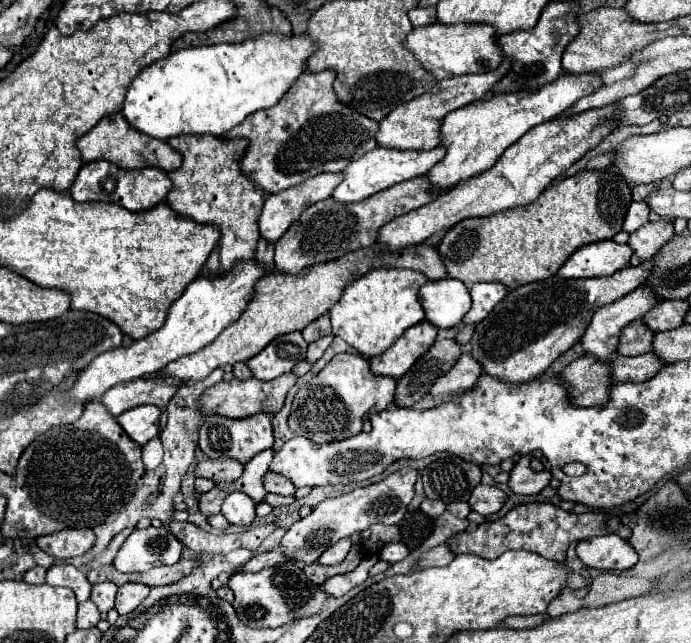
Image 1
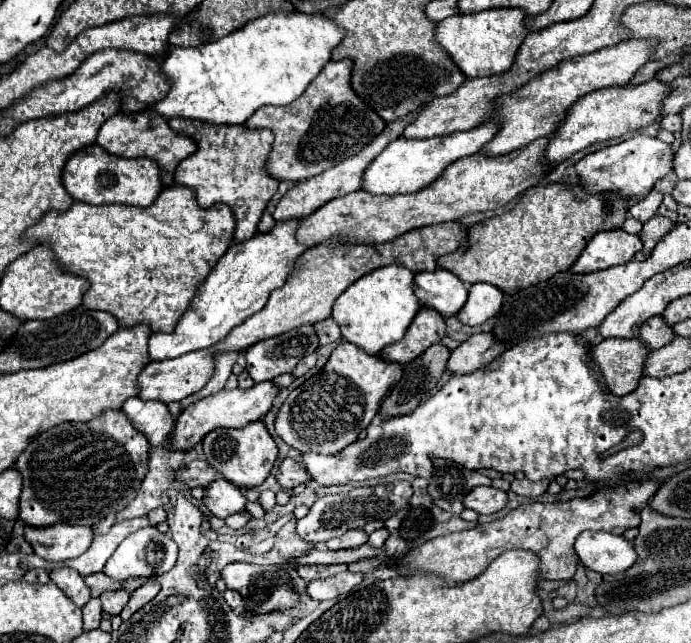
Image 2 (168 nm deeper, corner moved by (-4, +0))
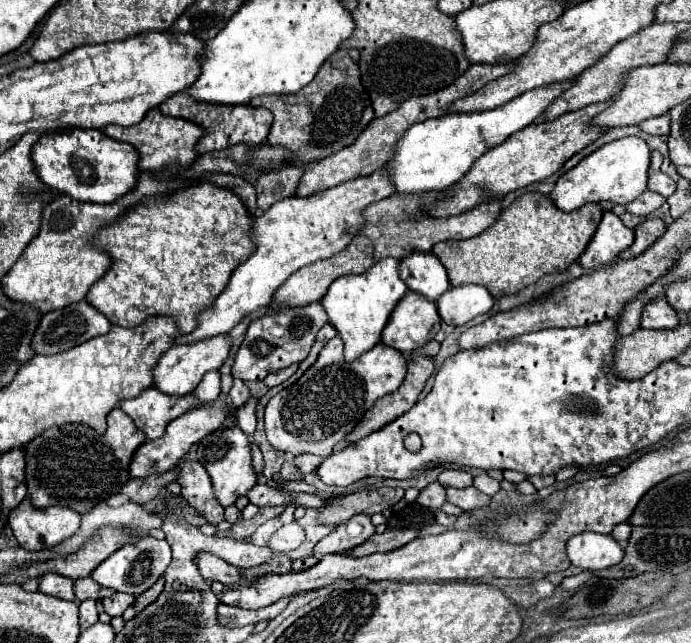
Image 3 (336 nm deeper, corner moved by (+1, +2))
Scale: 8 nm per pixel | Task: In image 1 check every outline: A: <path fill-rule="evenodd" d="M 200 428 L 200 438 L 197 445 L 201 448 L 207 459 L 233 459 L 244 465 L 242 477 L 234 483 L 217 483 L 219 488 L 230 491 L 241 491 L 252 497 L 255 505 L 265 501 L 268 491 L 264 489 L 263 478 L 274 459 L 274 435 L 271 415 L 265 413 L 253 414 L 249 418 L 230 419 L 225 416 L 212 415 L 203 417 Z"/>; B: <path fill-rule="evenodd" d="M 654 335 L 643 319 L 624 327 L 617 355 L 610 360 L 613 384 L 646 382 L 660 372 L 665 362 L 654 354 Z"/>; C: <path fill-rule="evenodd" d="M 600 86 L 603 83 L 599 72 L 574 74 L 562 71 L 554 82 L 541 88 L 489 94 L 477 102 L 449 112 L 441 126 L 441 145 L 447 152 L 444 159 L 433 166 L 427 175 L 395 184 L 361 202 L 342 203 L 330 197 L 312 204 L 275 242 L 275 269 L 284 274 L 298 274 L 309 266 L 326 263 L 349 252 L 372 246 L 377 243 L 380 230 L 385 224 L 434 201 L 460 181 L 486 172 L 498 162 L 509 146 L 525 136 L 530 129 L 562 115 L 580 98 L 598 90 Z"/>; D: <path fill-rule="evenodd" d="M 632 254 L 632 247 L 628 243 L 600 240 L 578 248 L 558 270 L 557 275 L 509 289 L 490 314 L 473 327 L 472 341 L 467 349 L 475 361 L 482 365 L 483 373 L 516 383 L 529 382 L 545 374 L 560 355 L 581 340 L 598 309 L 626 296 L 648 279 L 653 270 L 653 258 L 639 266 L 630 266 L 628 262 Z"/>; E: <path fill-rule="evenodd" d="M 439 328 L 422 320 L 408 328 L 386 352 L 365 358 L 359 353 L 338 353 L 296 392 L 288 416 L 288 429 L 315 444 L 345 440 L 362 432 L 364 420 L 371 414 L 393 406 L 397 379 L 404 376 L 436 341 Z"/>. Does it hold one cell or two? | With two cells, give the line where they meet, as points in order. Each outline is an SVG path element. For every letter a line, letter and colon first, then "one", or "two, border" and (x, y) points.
A: two, border (272, 449), (269, 448), (256, 453), (244, 465)
B: two, border (652, 351), (631, 356), (617, 355)
C: two, border (427, 175), (426, 179), (436, 189), (450, 188)
D: two, border (629, 265), (617, 269), (610, 275), (569, 278), (556, 275)
E: two, border (369, 359), (368, 363), (374, 373), (390, 375), (396, 379)

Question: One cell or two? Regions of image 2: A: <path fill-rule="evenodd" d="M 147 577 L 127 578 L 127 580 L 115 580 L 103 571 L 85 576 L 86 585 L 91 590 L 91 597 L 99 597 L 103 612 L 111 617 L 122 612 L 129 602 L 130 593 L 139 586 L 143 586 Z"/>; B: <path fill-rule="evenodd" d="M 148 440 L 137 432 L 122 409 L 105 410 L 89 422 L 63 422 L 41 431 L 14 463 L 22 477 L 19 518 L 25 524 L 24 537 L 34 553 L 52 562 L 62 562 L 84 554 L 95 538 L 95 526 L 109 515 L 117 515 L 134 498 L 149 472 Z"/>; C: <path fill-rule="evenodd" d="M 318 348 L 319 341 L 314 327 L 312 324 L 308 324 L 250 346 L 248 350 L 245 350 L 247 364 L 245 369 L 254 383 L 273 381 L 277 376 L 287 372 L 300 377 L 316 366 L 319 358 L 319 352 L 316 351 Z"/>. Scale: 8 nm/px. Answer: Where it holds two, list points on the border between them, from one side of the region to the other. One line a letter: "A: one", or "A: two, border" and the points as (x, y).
A: two, border (129, 593), (125, 589), (106, 589), (98, 596)
B: two, border (26, 526), (46, 527), (54, 523), (66, 522), (89, 525), (93, 528)
C: two, border (315, 351), (309, 352), (291, 372)

